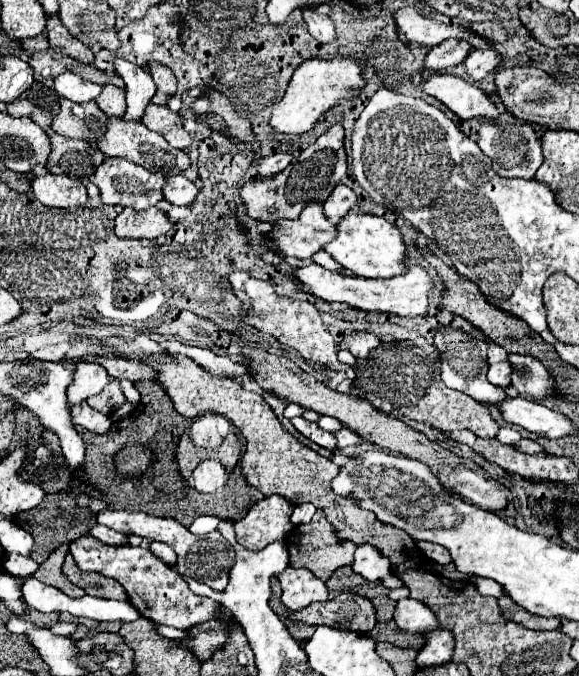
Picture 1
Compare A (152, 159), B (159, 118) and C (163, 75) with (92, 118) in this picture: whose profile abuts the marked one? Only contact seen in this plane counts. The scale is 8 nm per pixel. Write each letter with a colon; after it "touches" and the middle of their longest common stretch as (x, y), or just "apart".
A: touches (104, 132)
B: apart
C: apart

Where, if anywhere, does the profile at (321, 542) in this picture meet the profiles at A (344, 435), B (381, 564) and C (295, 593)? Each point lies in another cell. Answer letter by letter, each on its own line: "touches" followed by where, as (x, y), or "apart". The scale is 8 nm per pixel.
A: apart
B: touches (353, 555)
C: touches (309, 570)

